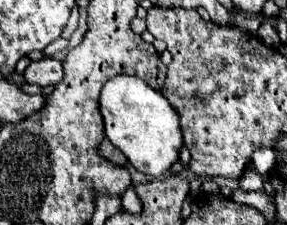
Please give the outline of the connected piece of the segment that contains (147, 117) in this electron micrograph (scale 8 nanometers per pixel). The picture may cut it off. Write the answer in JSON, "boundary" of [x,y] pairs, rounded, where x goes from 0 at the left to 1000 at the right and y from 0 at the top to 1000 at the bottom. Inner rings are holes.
{"boundary":[[[397,338],[355,391],[348,507],[362,524],[369,613],[446,702],[474,756],[537,791],[585,773],[634,658],[620,507],[585,444],[571,444],[537,391],[474,338]]]}

